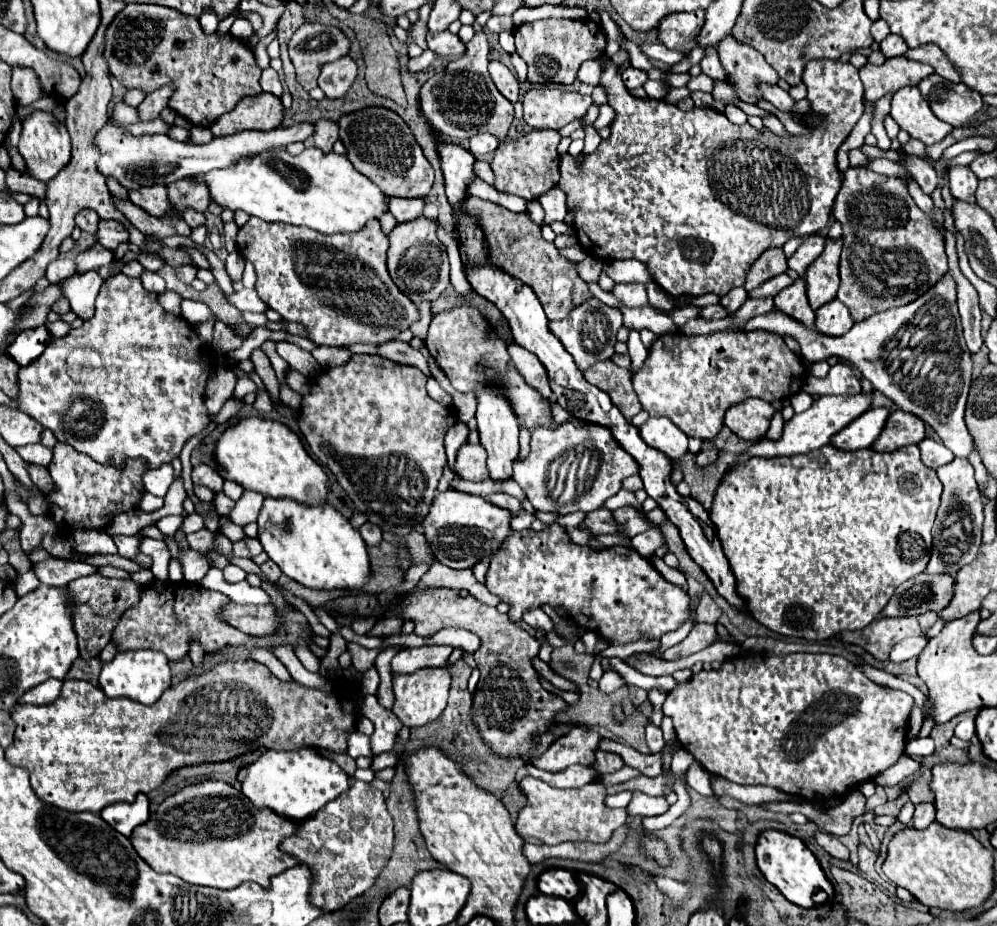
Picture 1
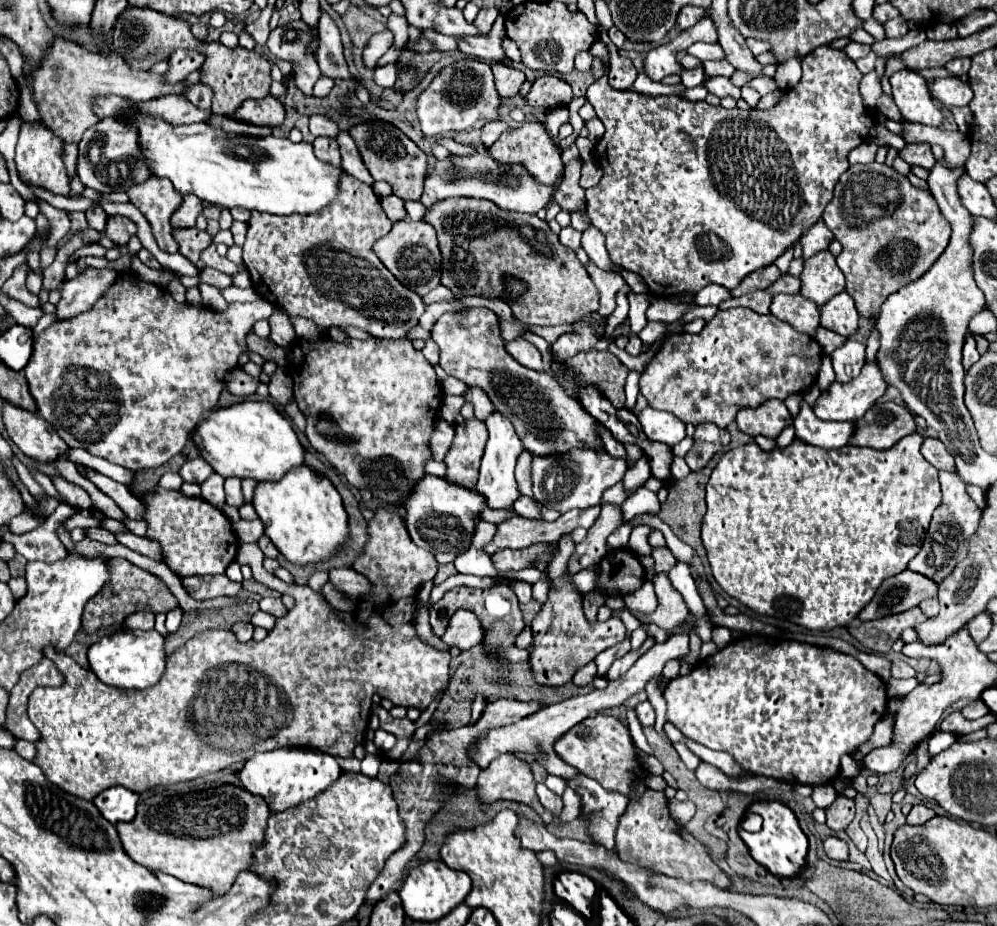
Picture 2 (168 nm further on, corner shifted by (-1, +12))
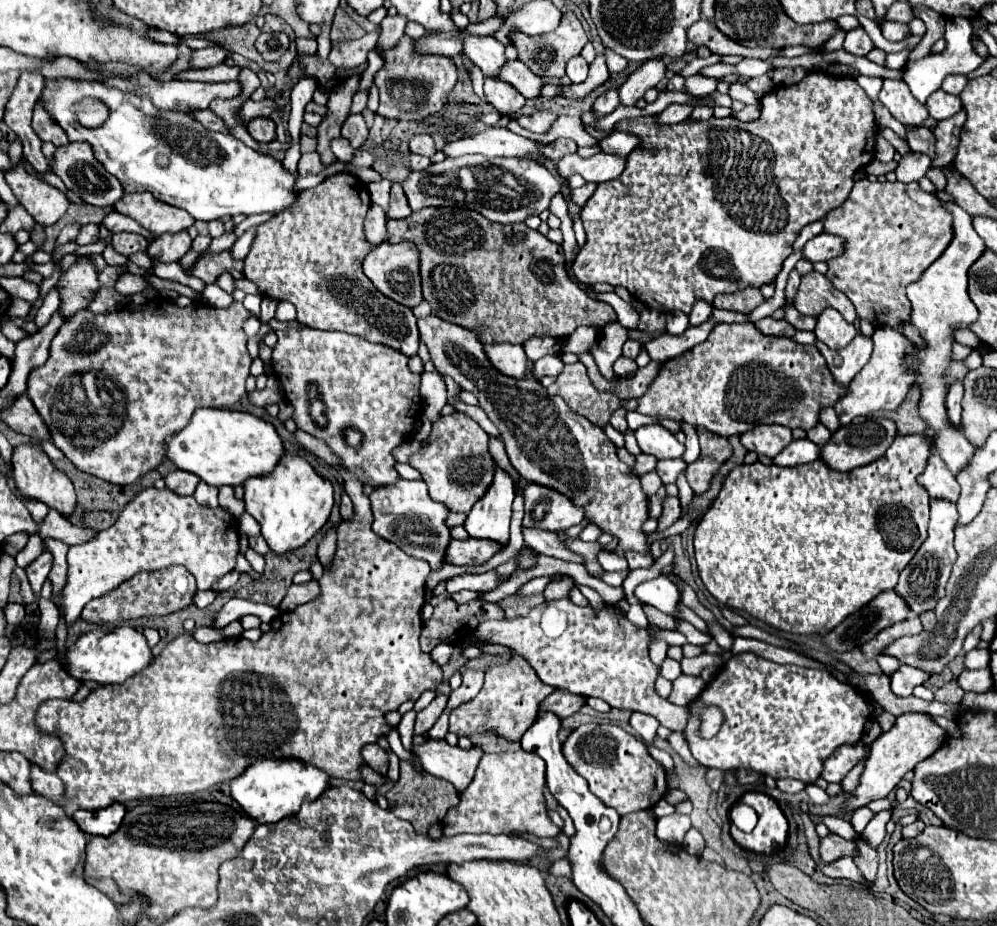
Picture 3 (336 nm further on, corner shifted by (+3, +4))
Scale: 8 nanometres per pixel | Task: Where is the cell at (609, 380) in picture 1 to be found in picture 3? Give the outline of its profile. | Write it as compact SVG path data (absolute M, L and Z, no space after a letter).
M581 362L569 364L557 376L557 382L547 388L549 394L561 396L573 412L585 416L595 426L609 424L609 416L619 408L619 398L611 392L597 392L587 378Z

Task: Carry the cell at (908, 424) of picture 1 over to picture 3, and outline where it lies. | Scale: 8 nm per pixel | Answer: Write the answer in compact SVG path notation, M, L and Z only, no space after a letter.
M859 416L851 424L841 426L837 432L831 434L831 440L825 444L825 448L821 448L821 460L837 472L849 472L853 468L865 466L865 464L881 458L885 454L885 450L891 446L891 442L895 440L895 436L897 436L897 430L891 420Z

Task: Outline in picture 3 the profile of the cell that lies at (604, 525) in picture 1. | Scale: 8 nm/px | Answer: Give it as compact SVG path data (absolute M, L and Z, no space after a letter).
M477 538L453 540L453 542L449 542L449 554L445 554L445 562L459 564L459 566L461 564L479 566L479 564L487 562L499 550L503 550L503 548L497 546L497 542L489 542L489 540L477 540Z

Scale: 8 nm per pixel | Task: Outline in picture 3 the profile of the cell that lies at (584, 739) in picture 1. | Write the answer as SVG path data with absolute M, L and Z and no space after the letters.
M615 724L579 726L565 740L563 754L573 770L587 780L589 790L621 816L637 810L649 810L667 794L667 776L661 762L649 754L645 742Z

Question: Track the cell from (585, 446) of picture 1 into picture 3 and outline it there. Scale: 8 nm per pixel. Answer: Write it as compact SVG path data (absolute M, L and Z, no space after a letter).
M529 484L525 488L523 528L529 526L547 532L559 532L581 524L581 520L583 510L573 506L563 494L537 484Z

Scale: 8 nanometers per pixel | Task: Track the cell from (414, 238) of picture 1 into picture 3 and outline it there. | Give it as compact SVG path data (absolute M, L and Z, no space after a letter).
M383 242L375 246L363 260L363 272L371 280L371 284L379 290L379 294L385 294L393 302L399 302L407 308L415 308L421 304L421 282L419 282L419 252L413 242L399 242L389 244Z

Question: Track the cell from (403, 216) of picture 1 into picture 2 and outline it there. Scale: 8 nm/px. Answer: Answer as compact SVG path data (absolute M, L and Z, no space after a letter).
M395 194L383 198L381 206L383 206L383 210L385 210L385 214L389 216L391 222L403 220L403 218L407 216L407 212L405 212L405 200L403 200L403 198L397 198Z

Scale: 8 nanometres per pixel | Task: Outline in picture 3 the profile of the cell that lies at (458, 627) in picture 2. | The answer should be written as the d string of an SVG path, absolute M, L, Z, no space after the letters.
M569 598L547 600L513 620L481 622L461 648L473 642L491 642L511 648L525 658L539 678L553 686L581 696L595 696L619 710L643 712L655 716L661 726L681 732L685 726L685 708L659 698L653 688L659 668L649 658L649 630L631 624L617 606L575 606Z

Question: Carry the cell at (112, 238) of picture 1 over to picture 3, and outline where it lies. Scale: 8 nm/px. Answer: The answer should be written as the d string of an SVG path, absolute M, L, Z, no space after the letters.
M119 232L119 234L113 234L111 238L111 244L113 248L123 254L123 256L131 256L139 250L147 250L149 248L149 240L139 236L139 234L131 234L131 232Z

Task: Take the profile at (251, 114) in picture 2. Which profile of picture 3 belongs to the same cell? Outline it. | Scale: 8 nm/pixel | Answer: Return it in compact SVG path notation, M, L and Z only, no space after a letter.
M255 118L247 124L247 132L261 144L269 144L275 140L275 124L269 118Z

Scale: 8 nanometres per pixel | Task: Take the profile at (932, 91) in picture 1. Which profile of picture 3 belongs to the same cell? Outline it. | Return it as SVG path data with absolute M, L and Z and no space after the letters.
M937 90L931 94L931 98L925 102L929 114L935 118L935 120L945 120L945 118L951 118L953 114L957 114L963 104L959 100L959 96L953 96L953 94L947 94L943 90Z

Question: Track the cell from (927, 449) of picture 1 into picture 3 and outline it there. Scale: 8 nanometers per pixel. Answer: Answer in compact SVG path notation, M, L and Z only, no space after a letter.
M933 454L929 458L929 464L925 468L925 472L919 476L919 484L925 486L929 500L949 500L949 502L957 502L959 498L959 486L955 476L951 474L951 470L945 466L945 462L941 462L941 458L937 458L937 454Z

